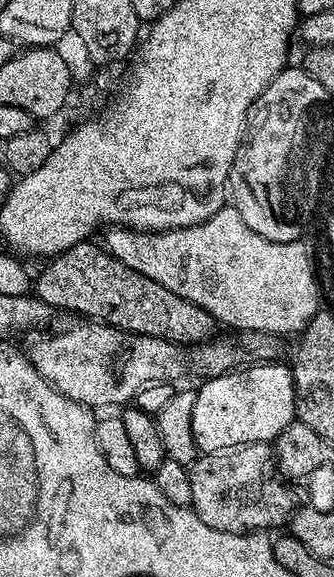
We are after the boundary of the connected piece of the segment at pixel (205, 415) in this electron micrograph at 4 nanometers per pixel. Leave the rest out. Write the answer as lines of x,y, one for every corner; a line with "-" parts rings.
259,363
256,365
248,365
240,369
234,369
230,373
225,373
219,377
208,377
201,382
202,386
196,389
196,404
192,407
192,435
196,435
196,447
202,453
215,453
216,451
224,451
225,449
237,449
240,445
248,443
256,443
257,441
265,441
273,443
277,441
278,436
285,431
295,420
298,411
298,393
294,390
294,377
290,373
290,366
286,363

